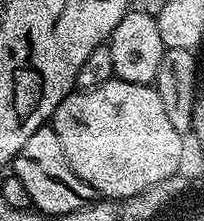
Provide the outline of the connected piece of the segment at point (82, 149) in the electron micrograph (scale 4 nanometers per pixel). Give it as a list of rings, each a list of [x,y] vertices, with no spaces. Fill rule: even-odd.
[[[113,77],[94,89],[73,90],[56,106],[50,126],[58,133],[70,169],[108,201],[123,201],[181,170],[185,140],[170,125],[155,86]]]

